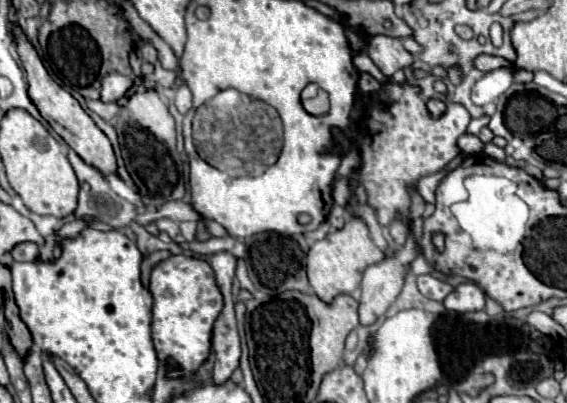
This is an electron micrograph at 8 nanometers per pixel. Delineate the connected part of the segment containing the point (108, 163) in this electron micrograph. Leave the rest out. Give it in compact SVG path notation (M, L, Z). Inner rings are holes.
M17 30L17 34L19 34L17 52L21 56L23 68L25 68L27 78L29 78L29 98L31 98L31 102L37 106L41 116L51 124L51 128L79 154L79 158L83 162L89 162L93 168L97 168L105 176L107 174L117 174L117 160L115 160L115 152L111 148L109 138L95 126L93 118L81 108L81 104L69 92L65 92L61 86L57 86L57 82L53 82L49 78L45 66L41 64L35 48L29 44L25 34L21 30Z

